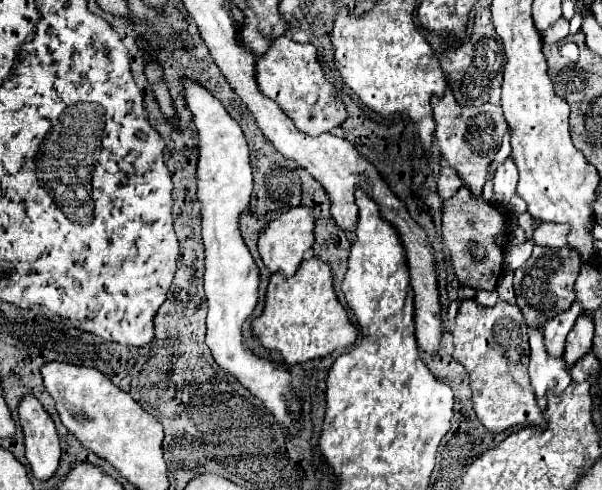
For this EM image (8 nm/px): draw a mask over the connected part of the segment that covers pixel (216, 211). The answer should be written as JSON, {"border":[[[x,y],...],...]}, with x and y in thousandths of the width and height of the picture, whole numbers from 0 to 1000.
{"border":[[[304,157],[301,161],[301,194],[307,206],[307,218],[317,227],[324,263],[327,263],[327,304],[331,304],[331,324],[327,324],[327,410],[334,418],[334,463],[337,463],[337,500],[341,500],[341,606],[347,618],[347,639],[344,639],[344,704],[357,729],[357,737],[390,765],[407,794],[414,794],[424,810],[430,810],[447,843],[487,888],[490,871],[487,859],[500,839],[497,814],[487,806],[480,794],[480,753],[473,745],[457,745],[450,733],[434,733],[420,724],[400,696],[400,663],[404,655],[420,639],[427,622],[427,590],[430,590],[430,545],[424,541],[404,484],[397,471],[397,447],[400,435],[414,422],[417,410],[417,390],[420,390],[420,361],[417,361],[417,341],[414,341],[414,300],[404,280],[404,267],[397,251],[377,231],[377,222],[367,214],[364,202],[357,202],[331,165]]]}

